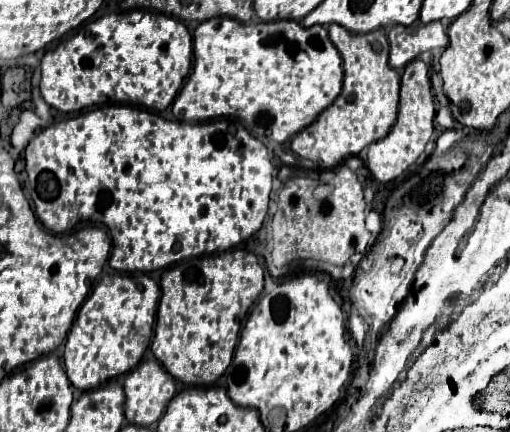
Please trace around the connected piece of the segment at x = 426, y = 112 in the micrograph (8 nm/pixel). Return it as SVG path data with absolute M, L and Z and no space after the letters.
M414 59L404 67L404 73L402 73L400 107L398 107L396 123L392 125L386 137L368 145L368 169L378 181L388 183L396 179L402 171L406 171L418 159L418 155L424 151L428 139L434 133L434 115L436 115L436 97L432 93L430 69L422 59Z

